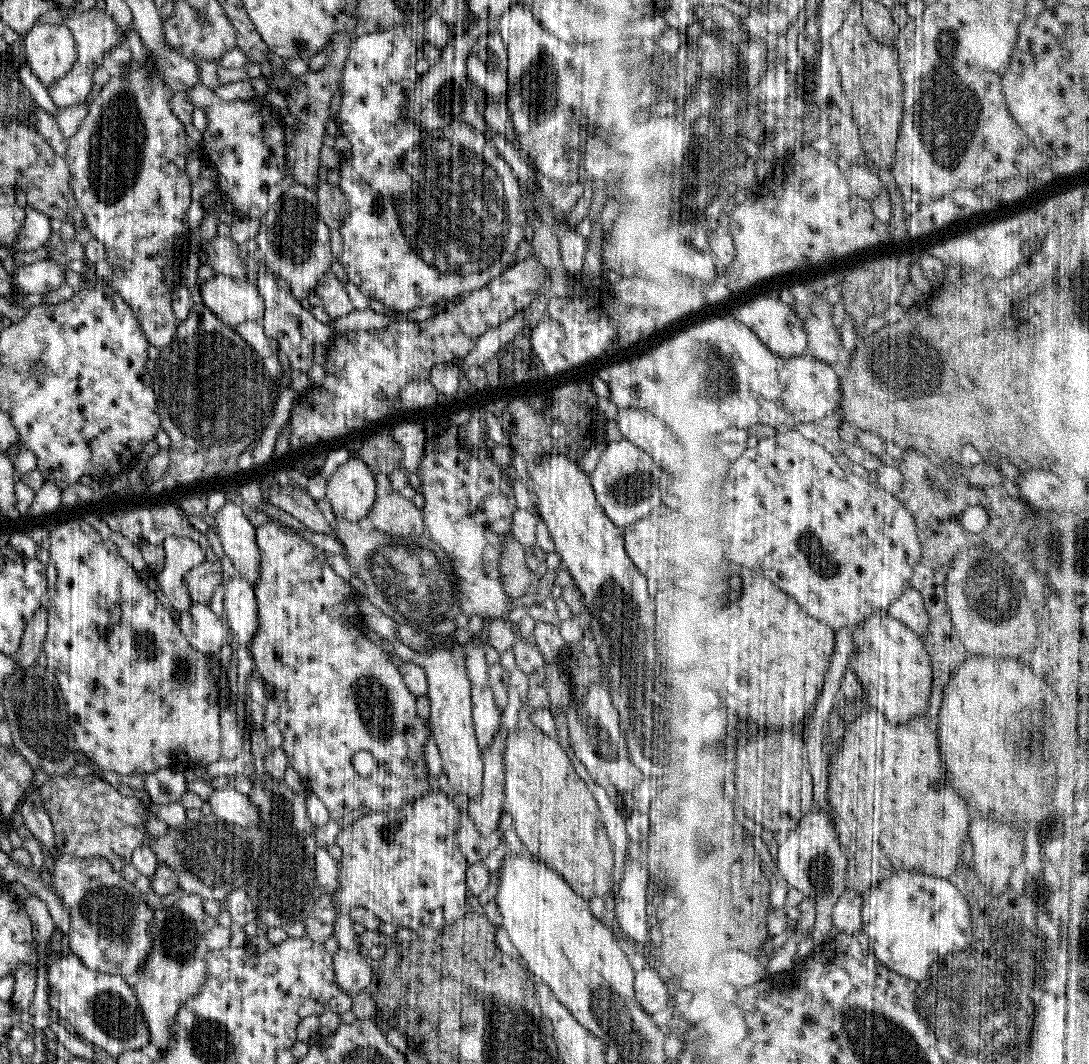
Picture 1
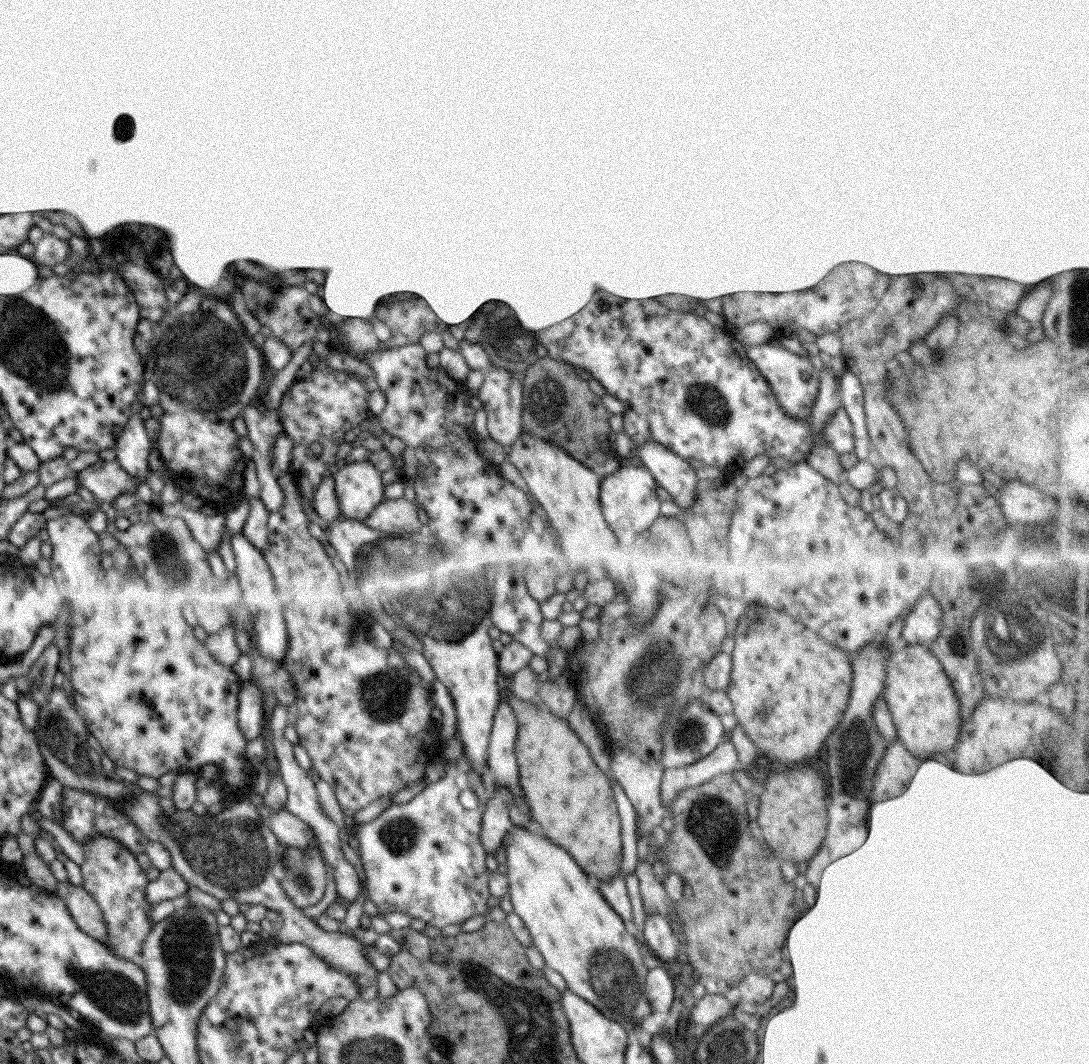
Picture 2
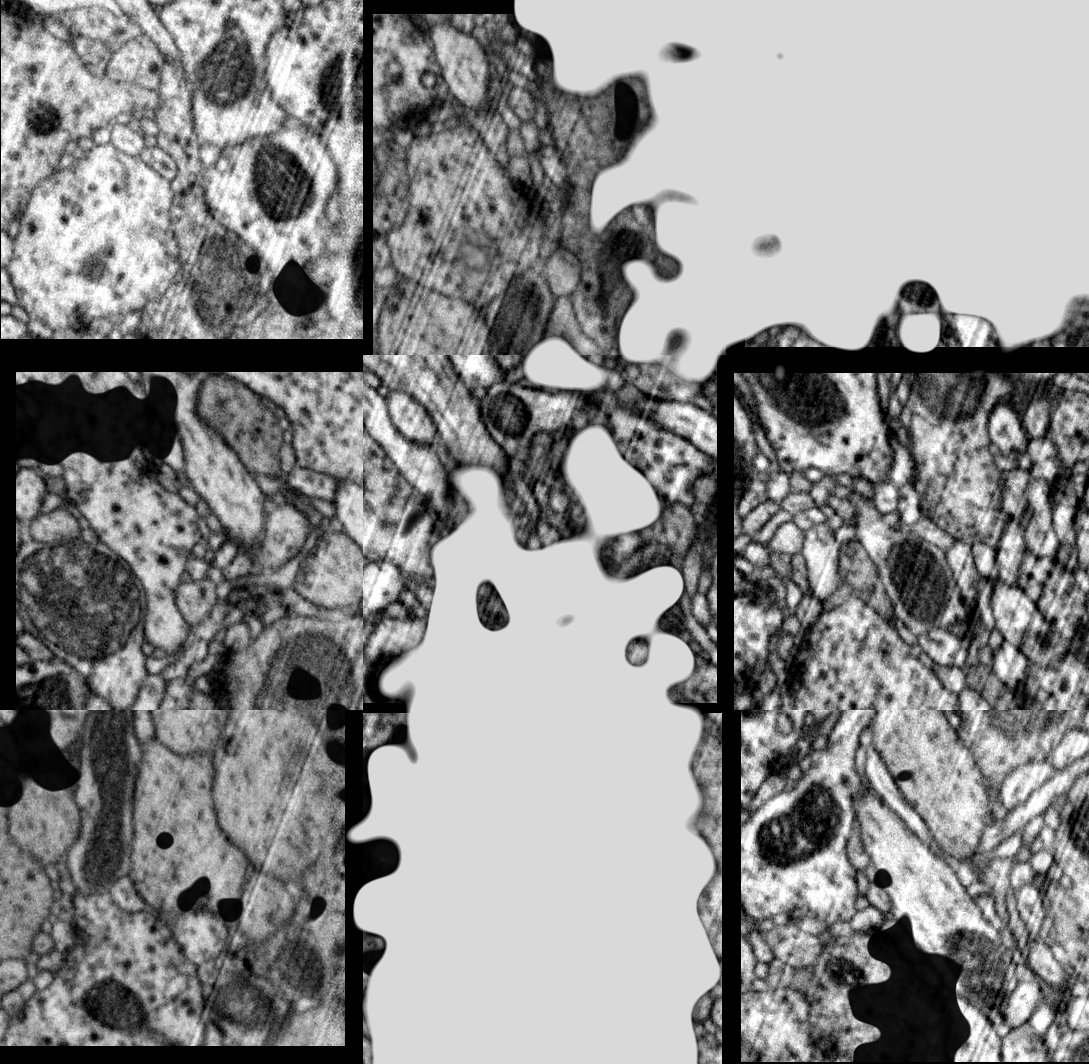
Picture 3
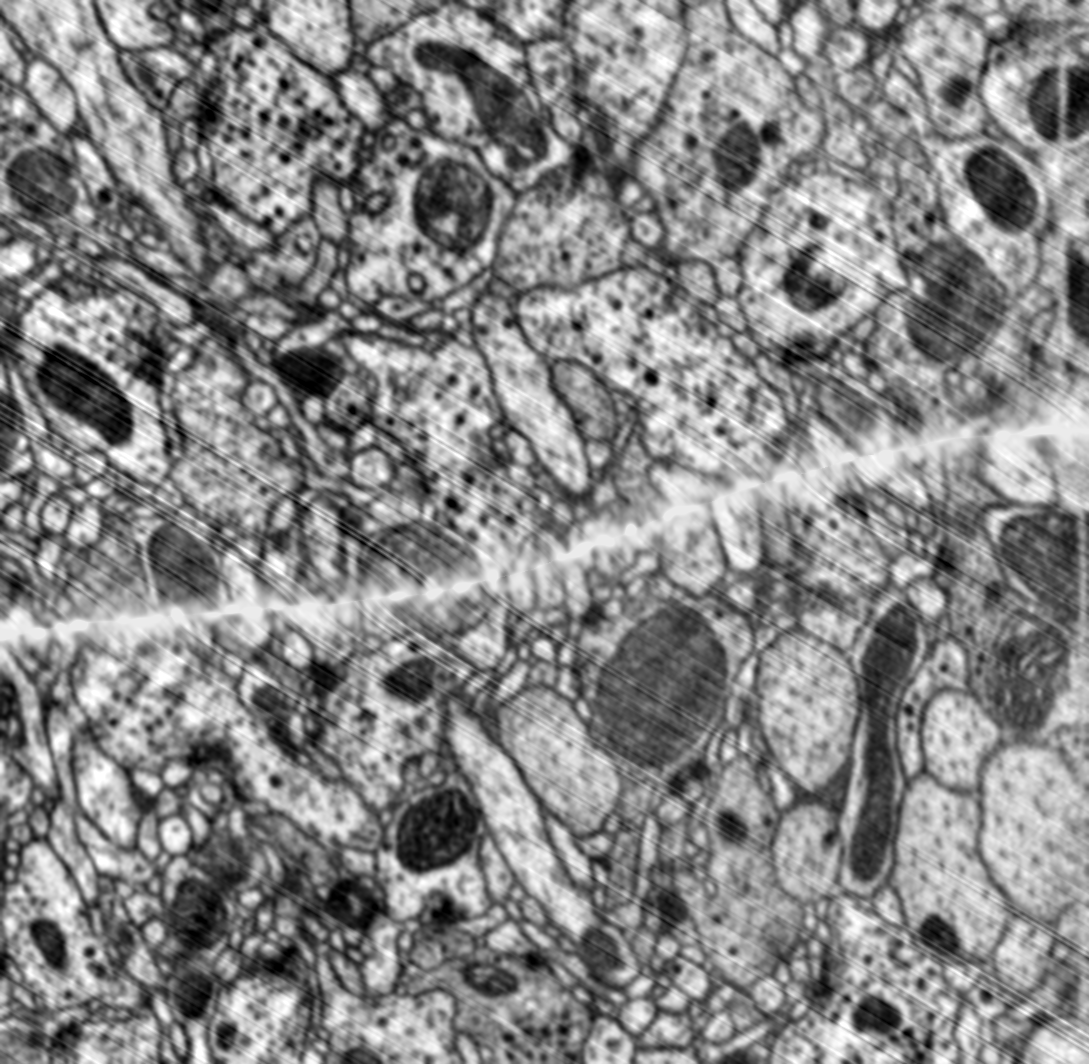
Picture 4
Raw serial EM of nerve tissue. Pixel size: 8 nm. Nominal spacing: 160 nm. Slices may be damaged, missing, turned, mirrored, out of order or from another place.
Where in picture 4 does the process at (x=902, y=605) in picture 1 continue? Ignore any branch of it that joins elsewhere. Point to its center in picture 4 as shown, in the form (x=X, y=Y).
(x=926, y=595)

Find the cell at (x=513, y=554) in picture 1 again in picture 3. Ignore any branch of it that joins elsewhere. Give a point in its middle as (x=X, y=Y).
(x=196, y=599)

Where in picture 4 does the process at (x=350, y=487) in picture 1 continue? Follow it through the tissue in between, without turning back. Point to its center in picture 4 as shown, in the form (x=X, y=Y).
(x=371, y=468)

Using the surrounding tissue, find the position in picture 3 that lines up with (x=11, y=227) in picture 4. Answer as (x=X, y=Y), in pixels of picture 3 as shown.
(x=375, y=572)

